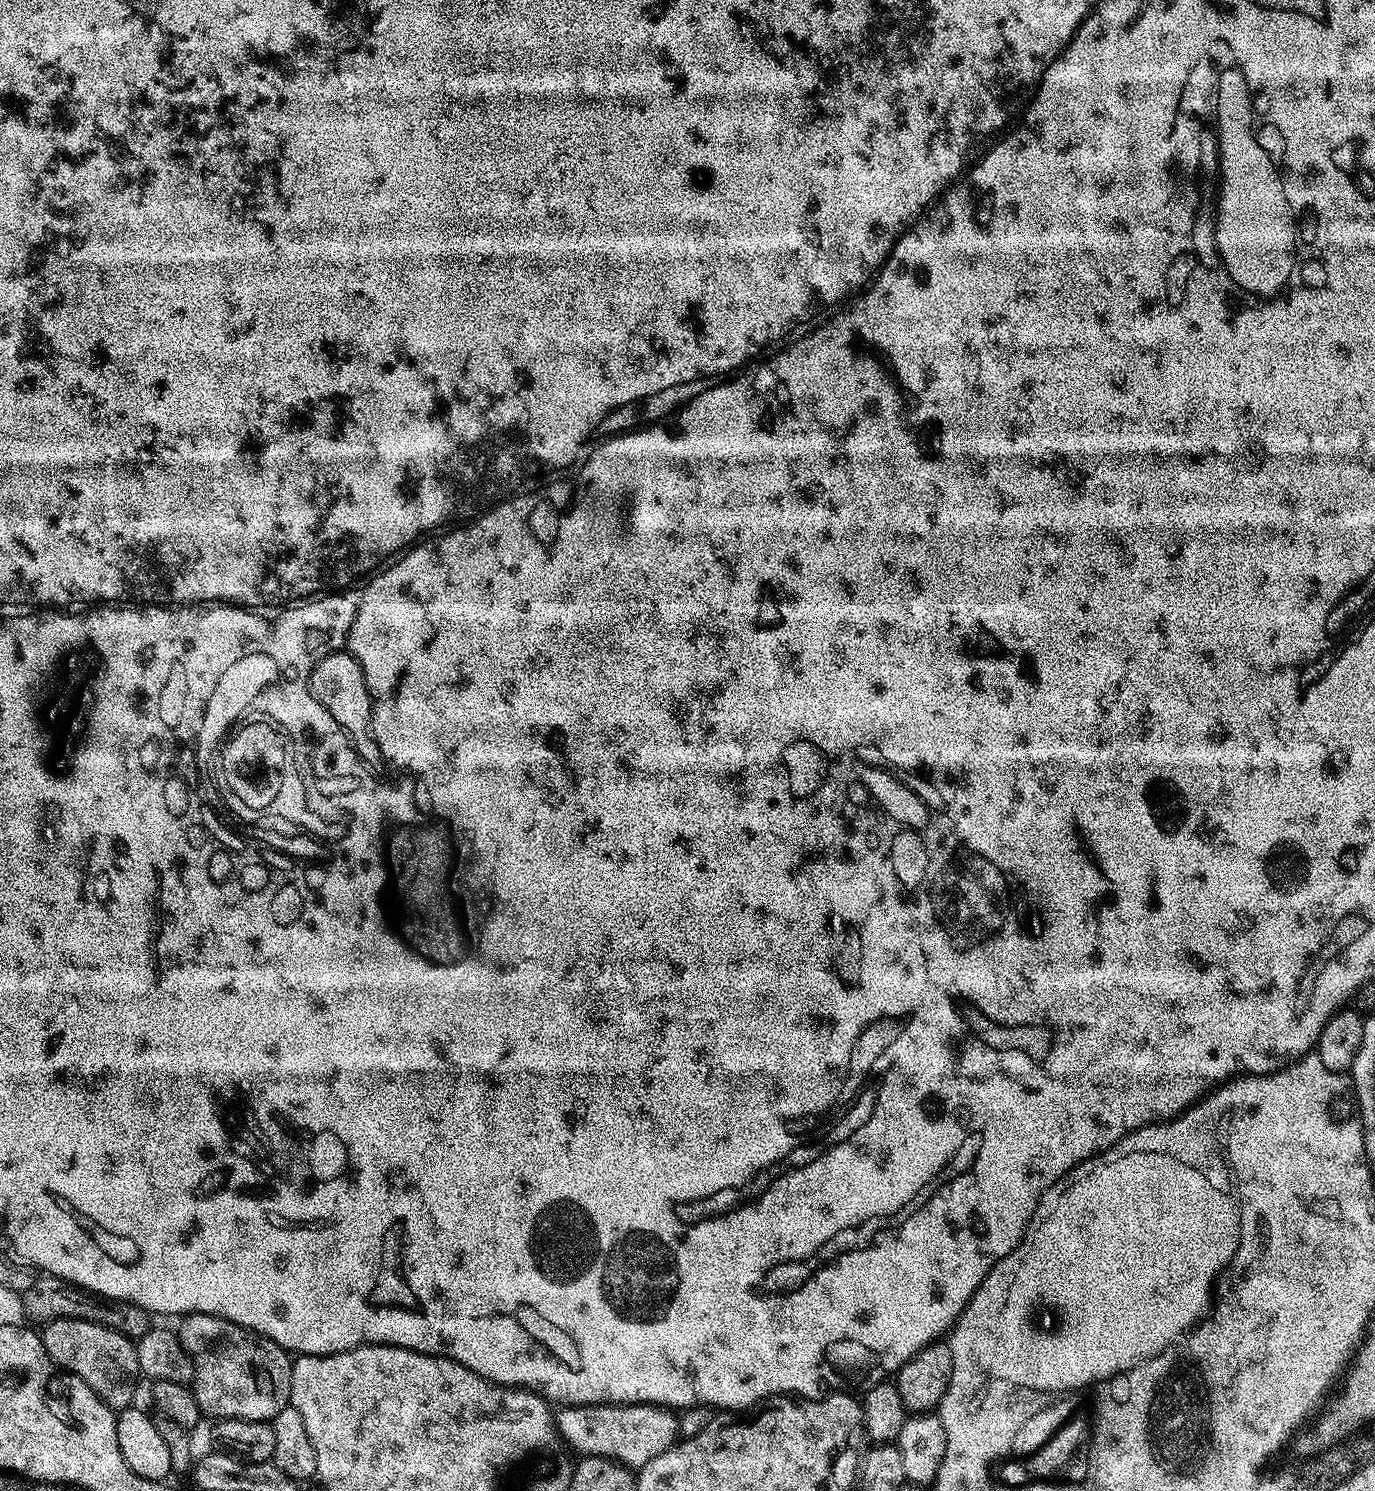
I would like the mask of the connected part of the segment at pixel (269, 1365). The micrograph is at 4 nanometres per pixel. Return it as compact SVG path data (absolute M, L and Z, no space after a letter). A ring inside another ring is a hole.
M205 1312L185 1315L180 1322L180 1344L192 1359L190 1387L205 1417L213 1421L270 1422L283 1408L289 1407L293 1357L282 1346L240 1324Z

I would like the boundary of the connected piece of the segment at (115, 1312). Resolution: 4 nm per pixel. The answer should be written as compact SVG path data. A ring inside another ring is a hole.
M47 1274L37 1275L36 1281L22 1294L24 1302L24 1315L30 1321L37 1320L40 1326L61 1320L74 1318L101 1324L129 1336L132 1341L138 1341L153 1327L154 1320L150 1313L142 1306L131 1304L125 1300L115 1300L109 1296L99 1296L96 1292L89 1292L86 1288L79 1288L69 1280Z

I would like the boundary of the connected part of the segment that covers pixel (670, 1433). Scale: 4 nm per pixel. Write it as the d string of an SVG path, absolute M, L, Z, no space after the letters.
M573 1404L564 1406L555 1413L554 1423L559 1439L565 1440L580 1456L601 1456L616 1460L625 1467L638 1470L646 1466L658 1454L671 1448L678 1440L678 1420L669 1409L655 1404Z

